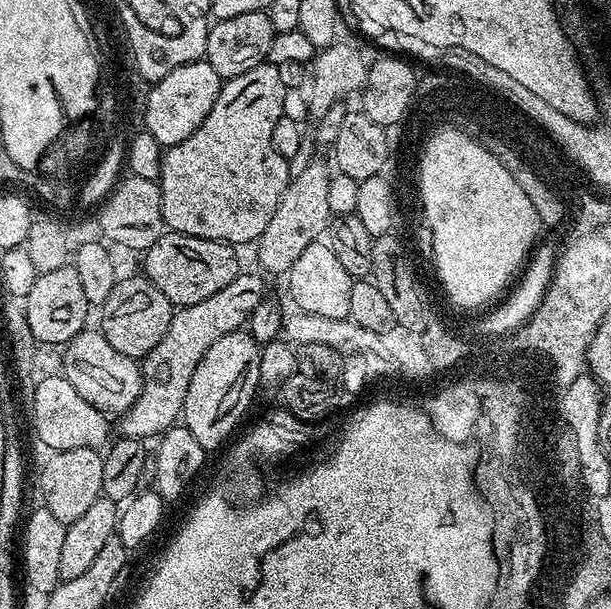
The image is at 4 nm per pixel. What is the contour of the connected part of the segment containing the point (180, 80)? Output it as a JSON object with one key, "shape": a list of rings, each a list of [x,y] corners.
{"shape":[[[206,59],[189,62],[185,66],[177,66],[173,74],[165,74],[165,78],[157,80],[147,93],[143,116],[147,119],[146,131],[157,138],[157,142],[164,146],[180,144],[205,122],[209,110],[213,110],[213,102],[217,102],[217,94],[221,81],[217,70],[207,64]]]}

